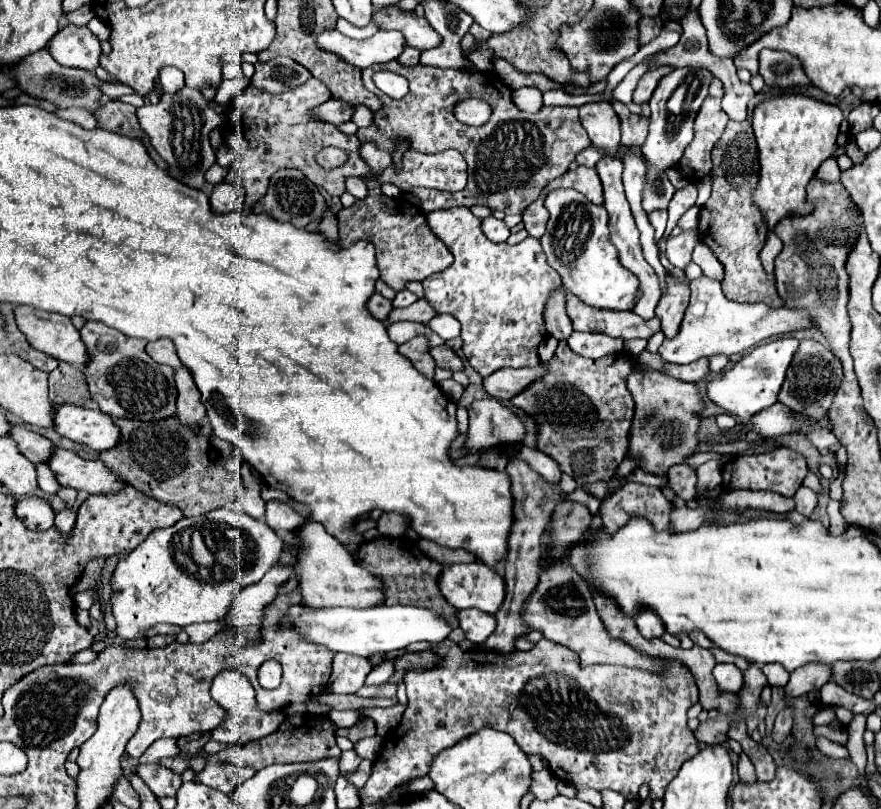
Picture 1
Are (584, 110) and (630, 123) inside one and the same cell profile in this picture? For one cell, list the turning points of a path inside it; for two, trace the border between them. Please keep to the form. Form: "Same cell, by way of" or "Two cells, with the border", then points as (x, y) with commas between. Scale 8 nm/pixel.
Two cells, with the border (614, 101), (613, 107), (615, 113), (619, 116), (621, 122), (620, 146)

